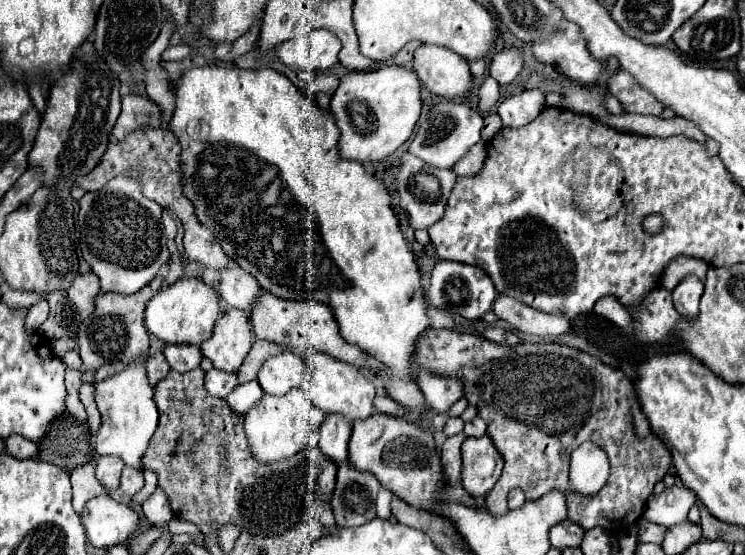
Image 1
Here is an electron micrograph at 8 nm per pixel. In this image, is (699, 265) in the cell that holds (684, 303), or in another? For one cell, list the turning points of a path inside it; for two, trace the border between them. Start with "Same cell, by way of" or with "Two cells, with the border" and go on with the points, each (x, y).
Two cells, with the border (671, 292), (685, 276), (691, 274), (694, 274), (703, 282)

